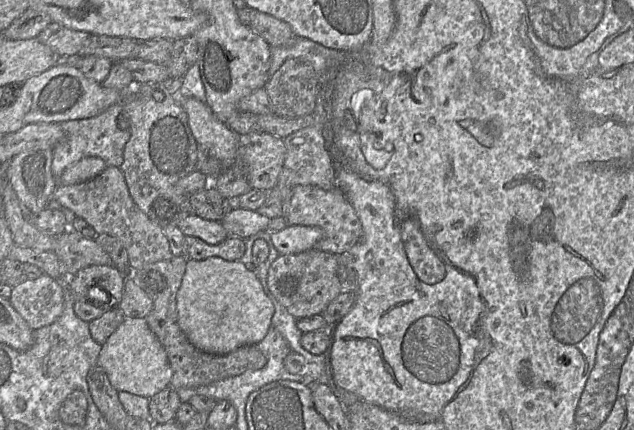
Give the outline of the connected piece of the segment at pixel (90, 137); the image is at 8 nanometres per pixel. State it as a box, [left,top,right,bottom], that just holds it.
[52,104,131,181]

